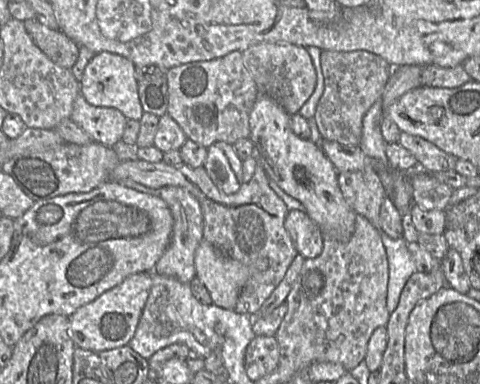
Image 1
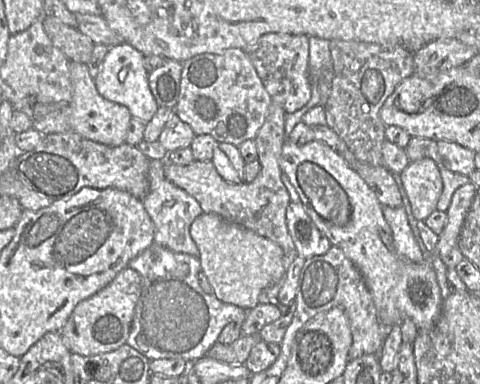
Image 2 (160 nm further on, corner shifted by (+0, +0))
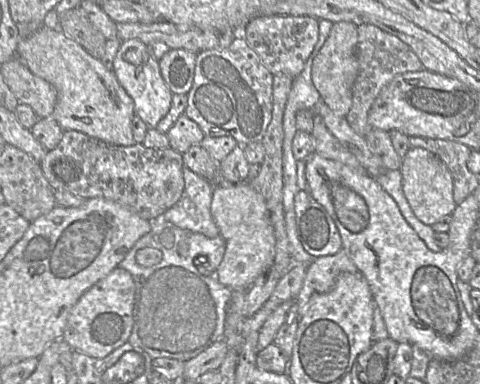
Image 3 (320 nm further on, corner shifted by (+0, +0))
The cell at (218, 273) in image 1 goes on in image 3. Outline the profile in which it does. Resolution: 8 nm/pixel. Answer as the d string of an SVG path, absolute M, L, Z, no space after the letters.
M221 182L214 187L211 214L226 242L222 262L215 275L232 291L248 290L274 264L276 238L264 197L248 182Z

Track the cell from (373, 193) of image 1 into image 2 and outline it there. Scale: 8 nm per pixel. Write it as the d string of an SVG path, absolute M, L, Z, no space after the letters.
M330 40L332 83L328 99L322 103L329 126L355 157L373 166L383 165L381 145L385 140L386 125L380 119L380 109L396 86L414 72L413 53L401 45L385 46L356 40Z

